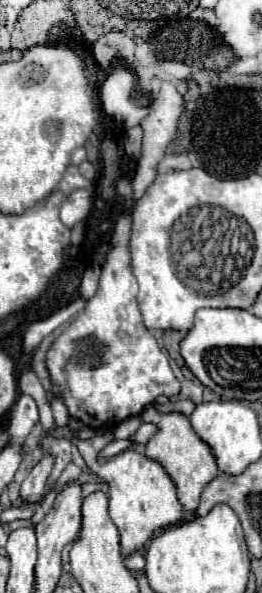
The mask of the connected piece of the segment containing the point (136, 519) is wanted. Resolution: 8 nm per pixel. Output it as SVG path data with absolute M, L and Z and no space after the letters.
M127 449L105 463L93 463L91 469L109 485L109 517L119 529L121 555L139 551L155 533L181 519L183 507L177 501L175 485L157 461Z

